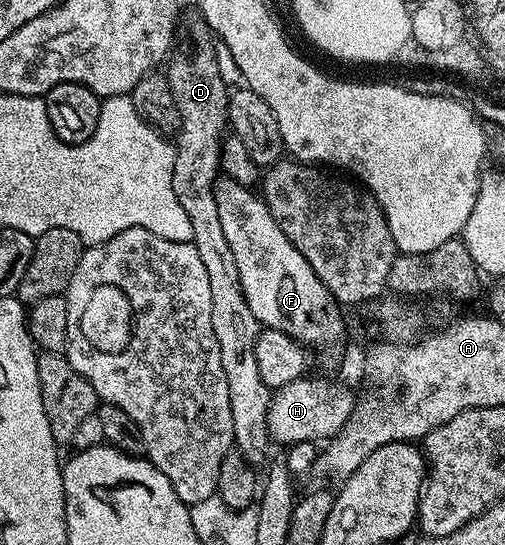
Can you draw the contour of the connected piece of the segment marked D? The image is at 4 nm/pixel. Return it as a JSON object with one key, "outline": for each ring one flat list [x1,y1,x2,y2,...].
{"outline":[[201,43,193,51,193,60,177,59,168,64,167,78,171,93,175,93,175,105,179,105,181,130,175,136,177,160,173,170,173,188,179,205,191,220,191,242,199,249,199,258,207,272,211,288,211,329,215,329,215,341,219,341,219,357,223,361,223,373,227,373,227,389,231,393,231,421,236,450,254,465,265,459,265,450,271,447,267,413,271,389,263,385,259,377,259,361,255,361,255,345,263,330,261,322,251,313,247,297,243,297,243,285,239,285,239,269,235,266,235,253,227,245,223,224,219,222,219,208,215,206,213,185,221,171,221,145,227,135,229,95,220,77,218,56,214,44]]}

